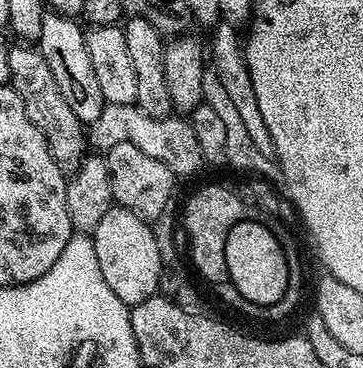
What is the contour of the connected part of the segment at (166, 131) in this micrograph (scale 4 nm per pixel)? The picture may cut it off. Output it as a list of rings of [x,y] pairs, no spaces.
[[[106,104],[103,114],[99,114],[99,118],[95,118],[95,122],[88,125],[88,147],[104,154],[123,142],[131,142],[131,146],[139,146],[139,150],[143,150],[143,154],[151,154],[151,158],[163,162],[163,166],[167,166],[173,171],[174,177],[177,178],[193,176],[205,164],[205,155],[199,150],[199,138],[195,138],[195,130],[188,119],[172,115],[160,120],[159,118],[151,118],[151,114],[144,112],[136,104]]]

